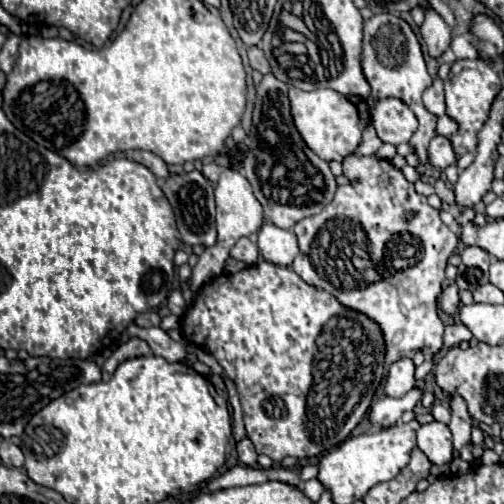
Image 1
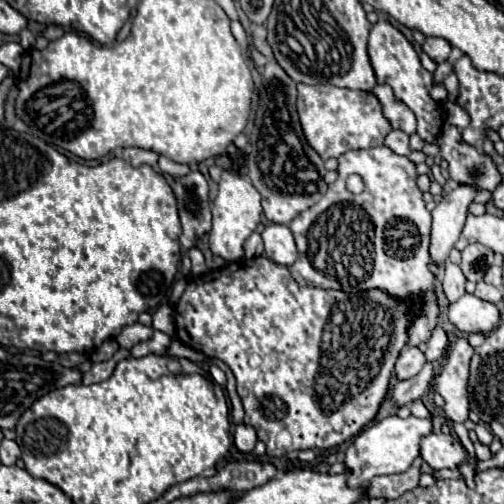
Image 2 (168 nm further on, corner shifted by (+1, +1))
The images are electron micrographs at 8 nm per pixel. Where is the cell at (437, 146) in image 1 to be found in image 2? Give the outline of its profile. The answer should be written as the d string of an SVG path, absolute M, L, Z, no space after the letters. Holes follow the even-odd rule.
M445 125L437 137L441 159L449 163L449 175L455 183L473 183L477 189L493 191L501 183L501 175L493 161L477 153L475 147L461 139L461 133L453 125Z

